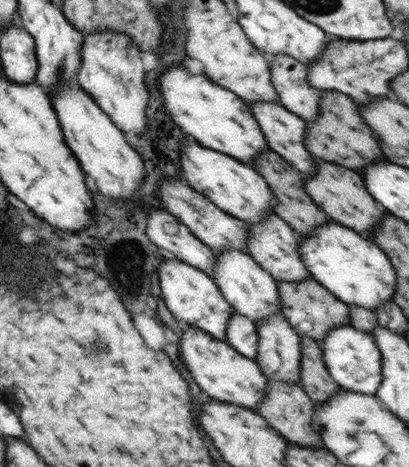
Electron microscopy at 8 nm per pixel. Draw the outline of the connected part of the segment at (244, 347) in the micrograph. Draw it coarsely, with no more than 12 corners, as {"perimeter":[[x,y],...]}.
{"perimeter":[[235,312],[229,319],[228,344],[256,359],[259,336],[251,319]]}

